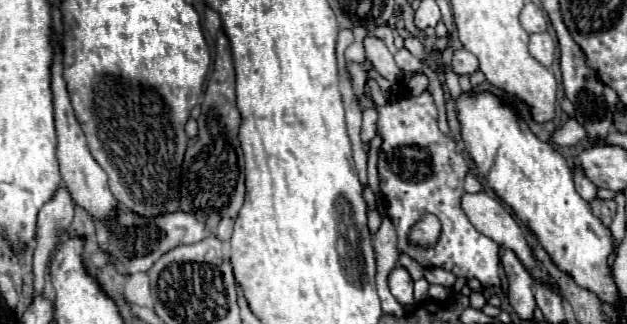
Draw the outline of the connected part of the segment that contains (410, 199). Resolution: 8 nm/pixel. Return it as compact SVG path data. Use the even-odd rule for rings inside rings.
M365 59L363 63L347 61L345 65L361 109L375 109L379 115L377 133L381 135L383 143L379 149L377 171L381 181L381 193L387 199L387 217L393 221L397 229L399 253L407 253L423 267L445 265L445 269L455 273L457 277L475 277L487 287L499 287L499 245L493 239L479 233L461 209L461 197L465 195L463 181L471 173L469 159L465 157L465 153L457 151L457 143L453 141L453 137L443 135L437 129L437 107L431 93L423 91L421 95L389 99L383 107L379 107L365 93L365 77L367 71L371 71L371 67L373 65L369 59ZM423 213L437 215L443 225L441 237L433 251L417 251L407 241L409 227Z

